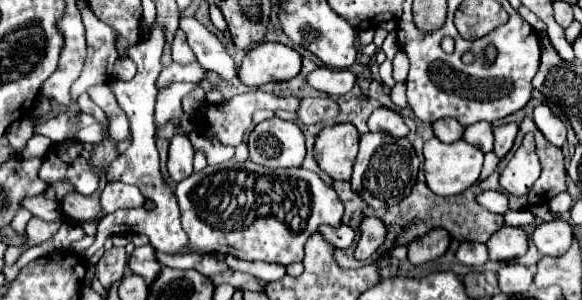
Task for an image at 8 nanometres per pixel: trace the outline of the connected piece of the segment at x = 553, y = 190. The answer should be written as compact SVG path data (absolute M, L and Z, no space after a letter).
M524 117L524 121L520 123L520 131L524 133L532 131L536 135L536 155L540 157L540 163L542 163L542 175L538 177L538 181L534 183L528 195L524 197L508 195L510 199L508 209L514 209L514 211L548 203L552 197L566 191L566 167L564 167L562 151L550 145L544 135L540 135L540 129L532 121L532 117Z

